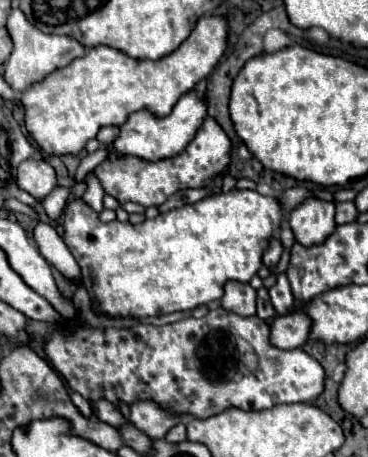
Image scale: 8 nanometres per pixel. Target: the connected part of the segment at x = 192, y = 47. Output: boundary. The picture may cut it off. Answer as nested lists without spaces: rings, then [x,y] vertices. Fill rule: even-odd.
[[[201,16],[189,38],[175,52],[159,60],[135,60],[115,48],[95,46],[87,50],[83,58],[73,60],[67,68],[49,74],[43,82],[31,86],[21,94],[27,130],[47,154],[77,154],[85,148],[87,140],[95,138],[101,126],[121,126],[131,112],[147,108],[153,116],[163,118],[173,110],[175,102],[183,94],[191,92],[199,80],[207,78],[213,72],[215,64],[227,50],[227,34],[229,24],[223,16]]]

